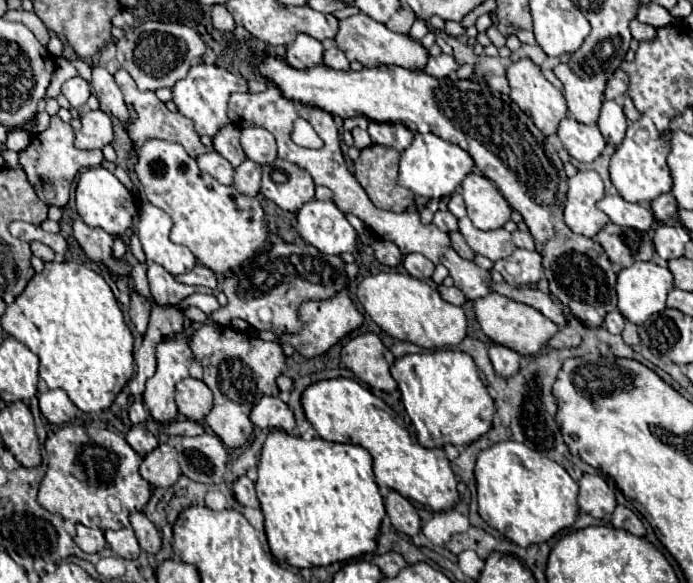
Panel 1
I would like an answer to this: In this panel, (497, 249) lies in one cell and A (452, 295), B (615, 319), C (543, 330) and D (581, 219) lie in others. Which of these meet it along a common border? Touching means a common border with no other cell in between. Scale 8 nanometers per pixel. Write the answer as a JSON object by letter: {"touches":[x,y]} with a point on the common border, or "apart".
{"A":"apart","B":"apart","C":"apart","D":"apart"}

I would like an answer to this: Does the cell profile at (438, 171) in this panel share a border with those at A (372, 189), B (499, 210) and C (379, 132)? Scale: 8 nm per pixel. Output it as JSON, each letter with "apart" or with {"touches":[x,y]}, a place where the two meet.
{"A":{"touches":[398,180]},"B":{"touches":[463,179]},"C":{"touches":[409,145]}}

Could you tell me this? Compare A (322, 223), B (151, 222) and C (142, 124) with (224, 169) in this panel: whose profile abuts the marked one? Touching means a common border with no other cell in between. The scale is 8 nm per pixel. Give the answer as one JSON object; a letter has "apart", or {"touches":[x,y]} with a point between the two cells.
{"A":"apart","B":"apart","C":{"touches":[202,153]}}

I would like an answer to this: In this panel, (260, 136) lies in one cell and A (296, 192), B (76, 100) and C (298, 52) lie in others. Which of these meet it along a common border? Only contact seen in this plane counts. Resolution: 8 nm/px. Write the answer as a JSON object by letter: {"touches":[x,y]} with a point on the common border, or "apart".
{"A":{"touches":[269,163]},"B":"apart","C":"apart"}

